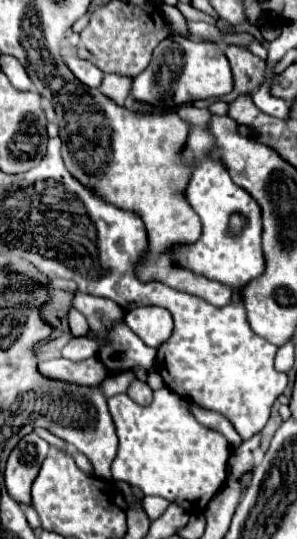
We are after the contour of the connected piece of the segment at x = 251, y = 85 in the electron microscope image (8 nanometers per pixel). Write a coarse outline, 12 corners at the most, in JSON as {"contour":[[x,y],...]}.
{"contour":[[226,46],[234,90],[220,100],[254,94],[266,62],[242,46]]}

